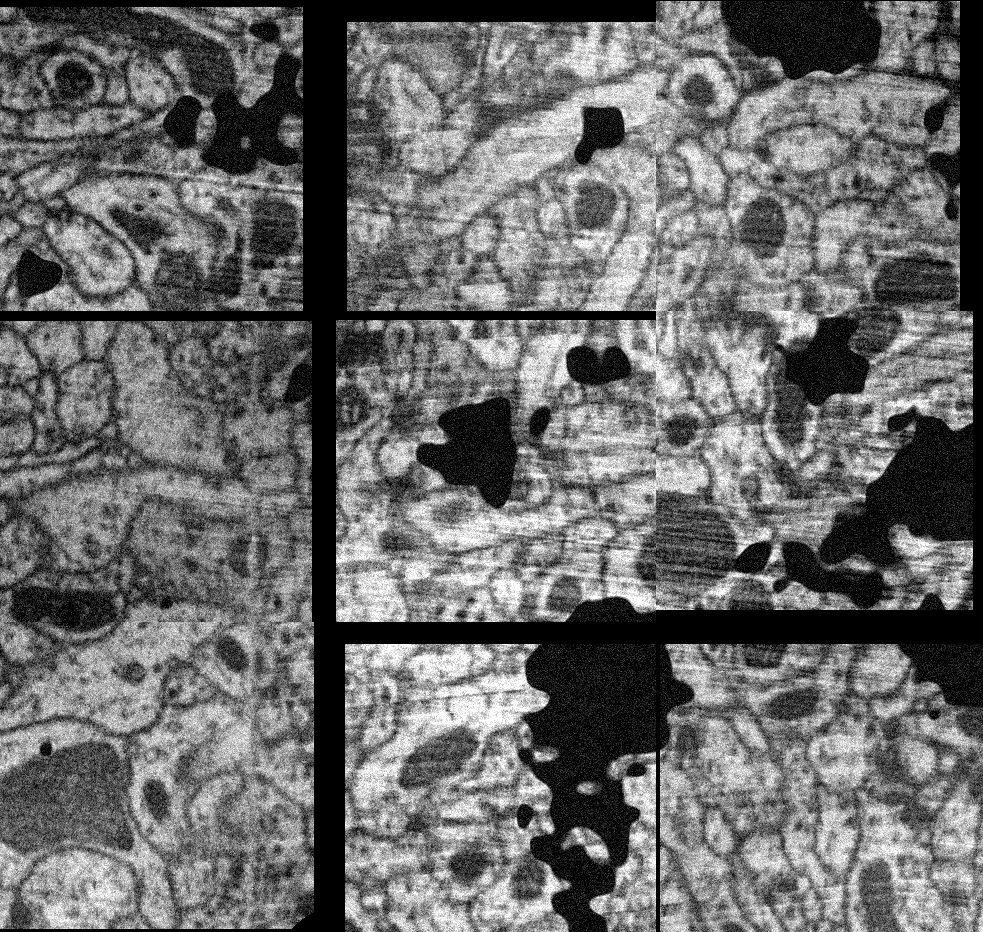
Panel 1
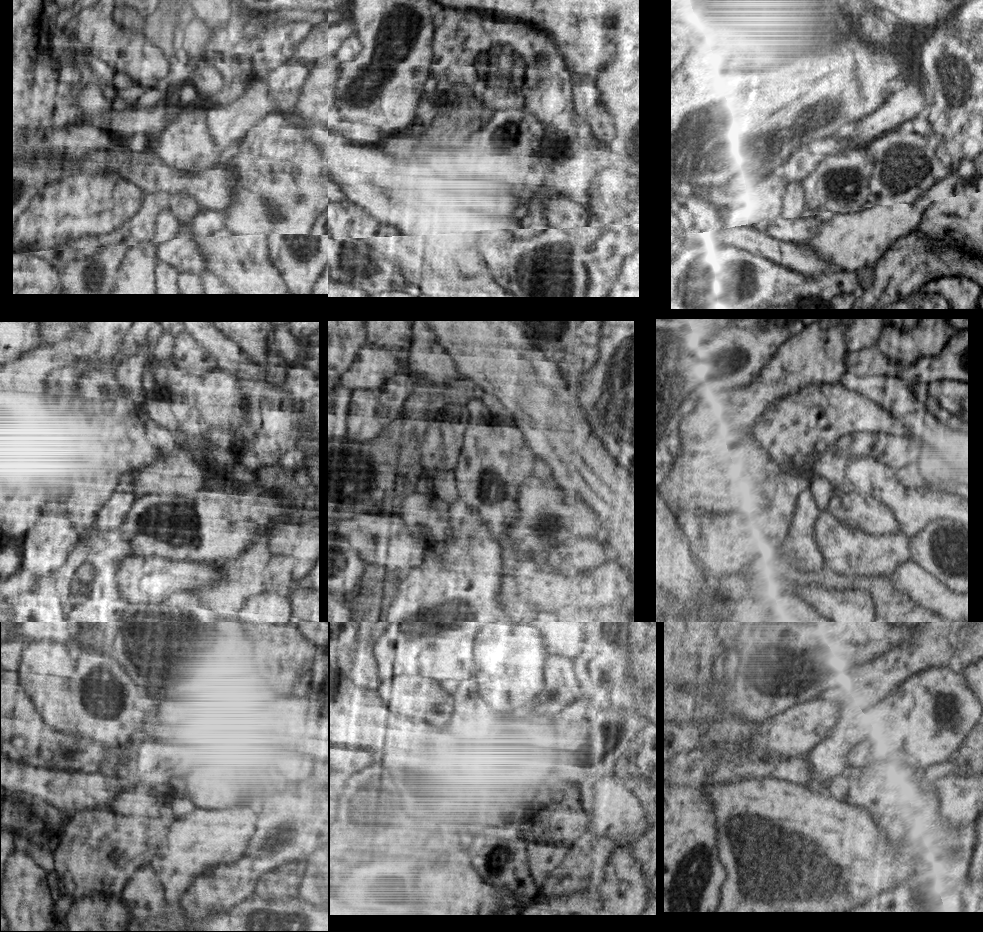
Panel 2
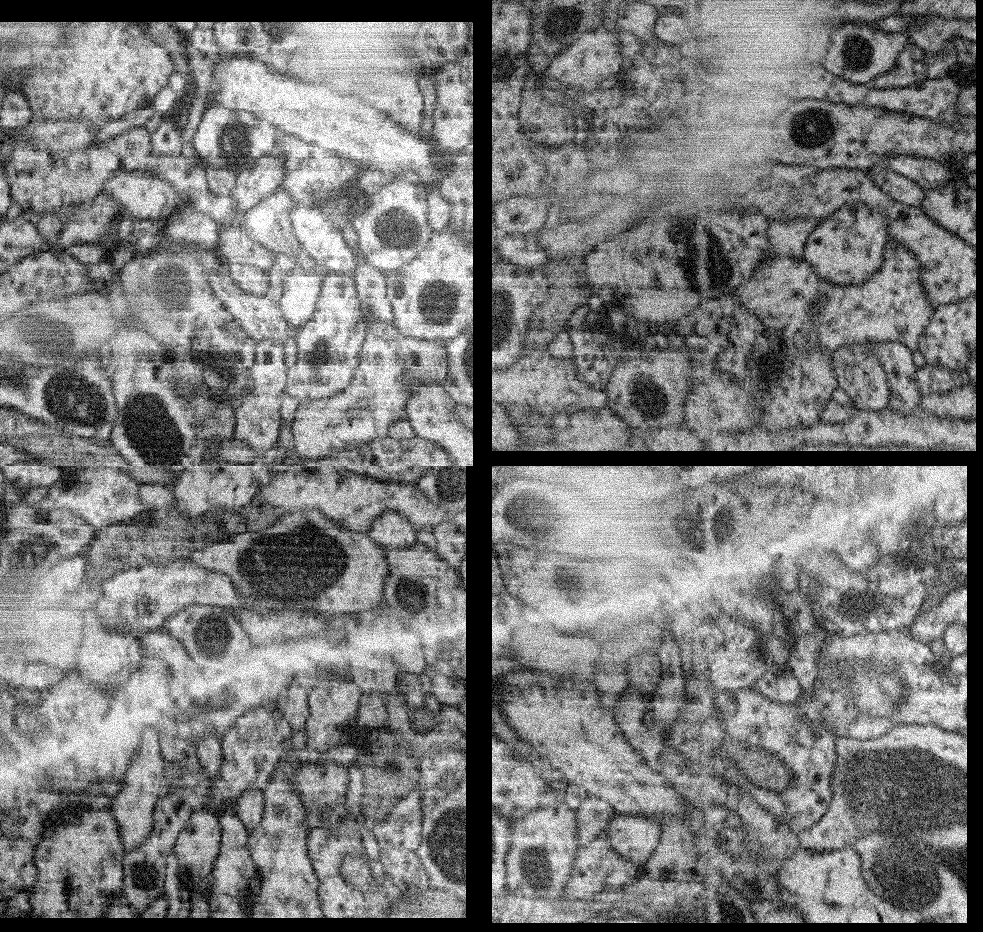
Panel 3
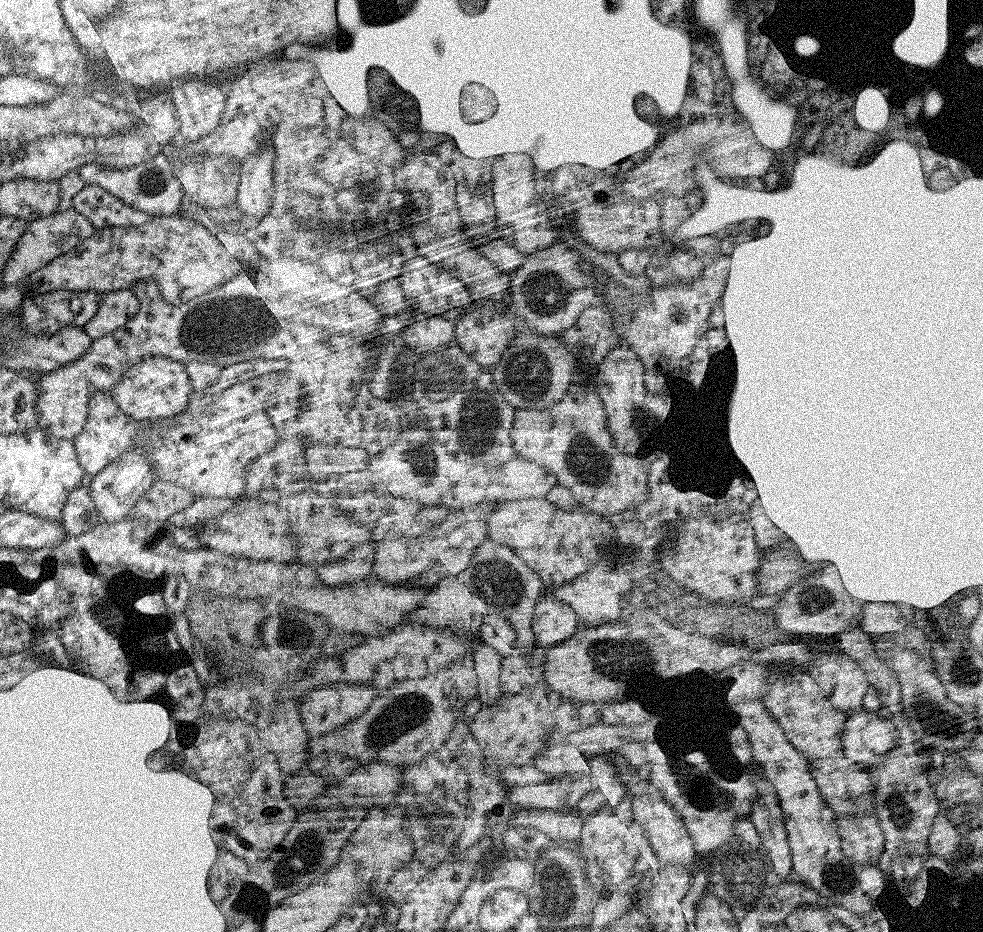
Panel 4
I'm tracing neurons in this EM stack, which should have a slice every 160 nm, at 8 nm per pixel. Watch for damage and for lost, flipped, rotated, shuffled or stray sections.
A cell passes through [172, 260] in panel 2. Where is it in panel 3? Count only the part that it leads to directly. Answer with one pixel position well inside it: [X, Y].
[314, 235]

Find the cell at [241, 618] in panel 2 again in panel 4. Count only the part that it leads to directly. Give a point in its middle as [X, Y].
[554, 622]

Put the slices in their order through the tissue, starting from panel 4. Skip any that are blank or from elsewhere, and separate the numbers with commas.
4, 3, 1, 2

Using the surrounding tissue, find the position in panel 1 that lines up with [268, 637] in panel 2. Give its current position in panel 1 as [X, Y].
[601, 573]

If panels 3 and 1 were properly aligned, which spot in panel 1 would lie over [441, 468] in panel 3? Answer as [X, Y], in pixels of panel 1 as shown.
[531, 472]

